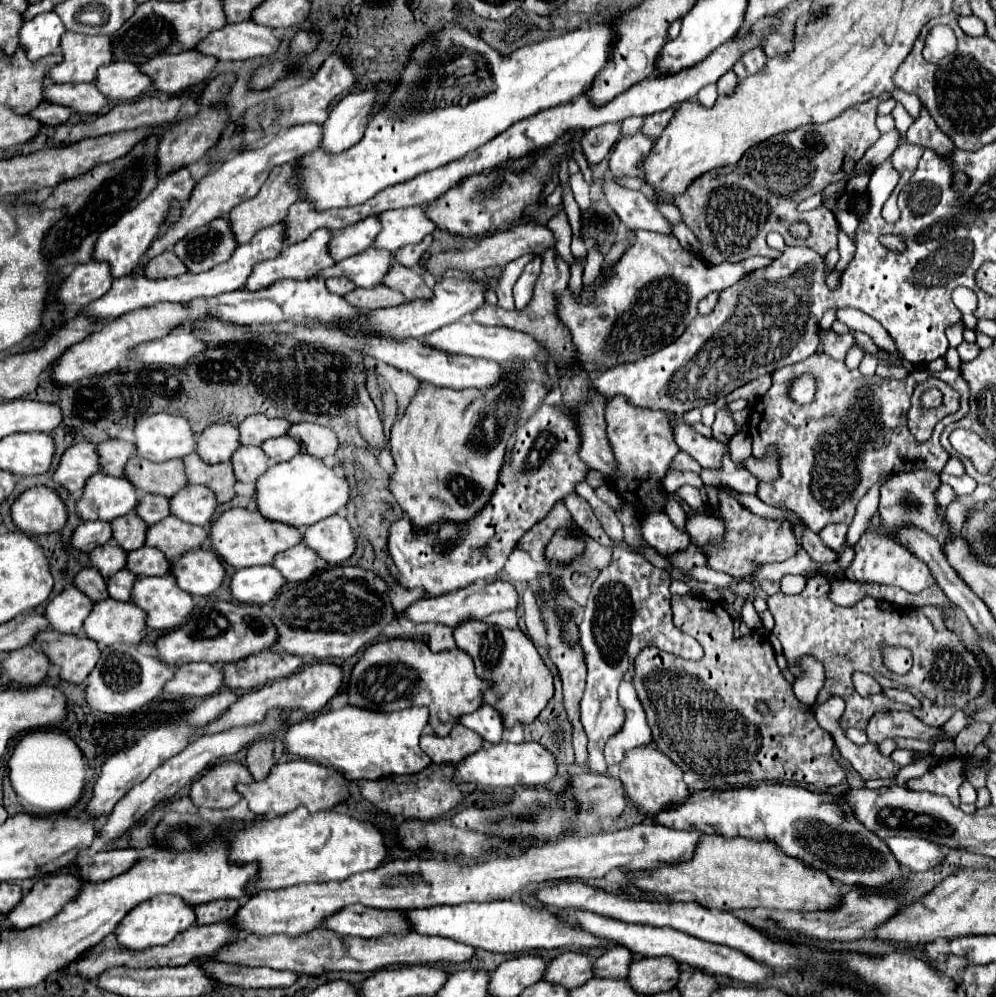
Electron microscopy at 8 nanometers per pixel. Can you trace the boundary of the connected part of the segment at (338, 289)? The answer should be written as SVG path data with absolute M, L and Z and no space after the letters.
M328 278L326 280L326 288L338 296L344 296L348 292L352 292L356 288L356 284L348 278Z

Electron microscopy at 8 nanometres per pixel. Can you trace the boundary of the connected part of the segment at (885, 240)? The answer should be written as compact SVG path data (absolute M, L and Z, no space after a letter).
M894 234L880 236L880 244L884 244L886 250L892 250L892 252L902 252L904 250L904 238L902 236L894 236Z

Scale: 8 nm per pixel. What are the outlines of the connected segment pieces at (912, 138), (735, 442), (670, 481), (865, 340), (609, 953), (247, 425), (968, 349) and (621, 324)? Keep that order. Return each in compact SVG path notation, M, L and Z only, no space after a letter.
M922 110L920 118L908 128L906 140L910 144L916 144L920 148L928 148L928 150L942 154L942 156L948 156L948 158L954 152L952 140L948 136L944 136L944 132L936 126L936 122L930 118L930 114L926 110Z
M747 426L731 438L729 448L732 460L739 465L741 461L752 456L752 439Z
M670 470L670 472L666 474L666 478L664 478L664 488L666 488L668 492L674 492L674 490L678 490L678 488L684 486L684 484L692 484L692 486L696 486L696 488L702 488L702 486L704 486L702 480L700 480L700 476L696 476L696 474L692 474L692 472L674 472L674 470Z
M854 332L852 336L856 338L856 344L858 344L864 352L870 352L870 354L878 356L878 346L876 346L876 344L866 336L866 334L862 334L862 332Z
M612 946L594 962L596 978L626 978L628 962L632 962L632 952L624 946Z
M250 414L238 424L240 432L240 444L254 444L260 446L260 442L276 436L284 436L288 430L288 422L280 418L266 418L264 414Z
M962 342L962 344L958 346L958 354L960 354L962 362L970 362L970 360L974 360L974 358L980 354L980 348L978 348L976 344L968 344L968 342Z
M636 230L636 244L630 250L626 250L626 254L620 258L620 262L614 268L610 268L608 274L592 286L592 300L590 300L590 290L588 290L588 300L584 300L584 296L582 296L582 300L578 304L568 302L570 290L560 294L560 298L558 298L560 320L566 326L570 326L574 344L578 348L578 362L586 370L610 368L620 362L634 362L648 354L654 354L656 350L660 350L660 346L674 342L692 322L692 318L698 314L696 306L706 294L722 292L728 286L734 286L746 272L764 268L764 266L768 266L768 262L772 262L772 260L748 258L740 264L712 266L712 264L704 262L698 254L692 254L690 250L682 248L676 236L650 232L650 230Z

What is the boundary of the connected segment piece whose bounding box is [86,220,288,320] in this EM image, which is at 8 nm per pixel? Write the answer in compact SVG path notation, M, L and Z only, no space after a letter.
M286 220L278 222L274 226L268 226L268 228L260 230L258 234L254 234L254 238L248 244L240 244L228 262L214 266L212 270L202 272L202 274L188 272L188 274L182 274L180 278L166 278L166 280L148 280L144 274L126 274L126 278L114 280L112 288L102 298L92 302L86 308L86 312L94 320L108 320L108 318L118 318L120 314L126 314L132 310L154 306L156 302L188 302L192 298L210 298L210 296L216 296L222 292L238 290L246 284L248 276L252 274L252 268L258 262L280 256L280 252L284 250L284 242L288 238L286 232L288 232Z

